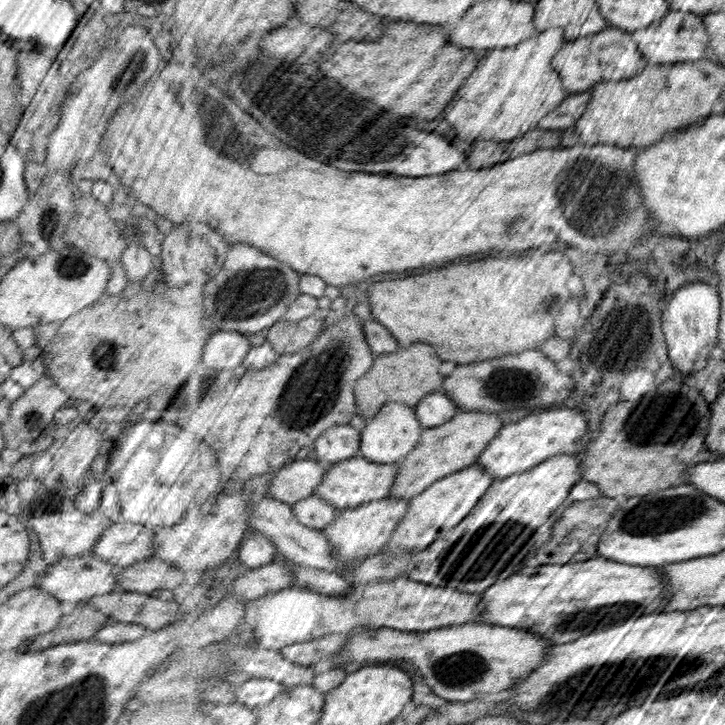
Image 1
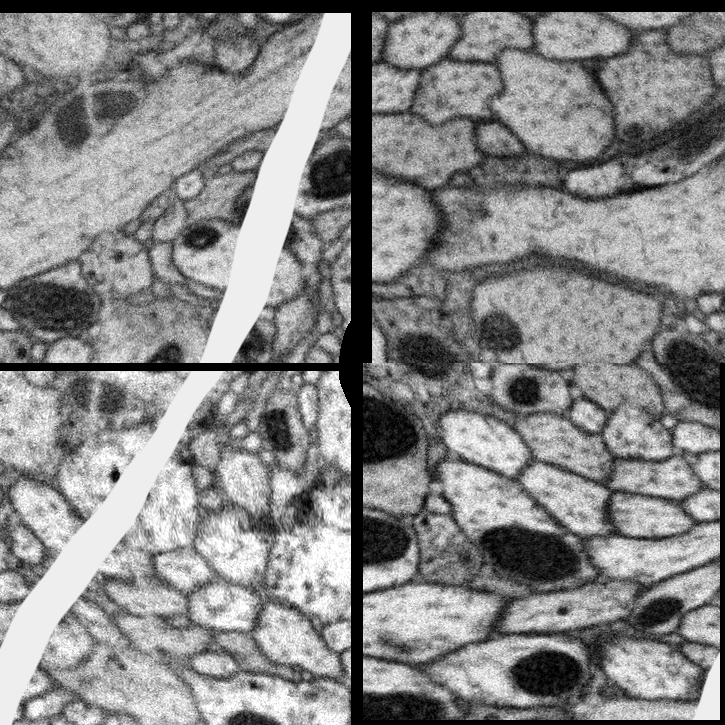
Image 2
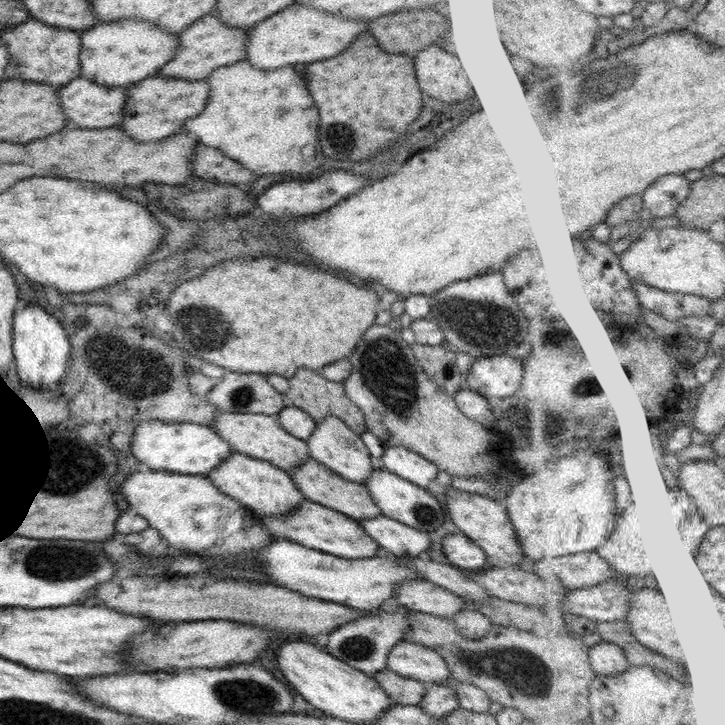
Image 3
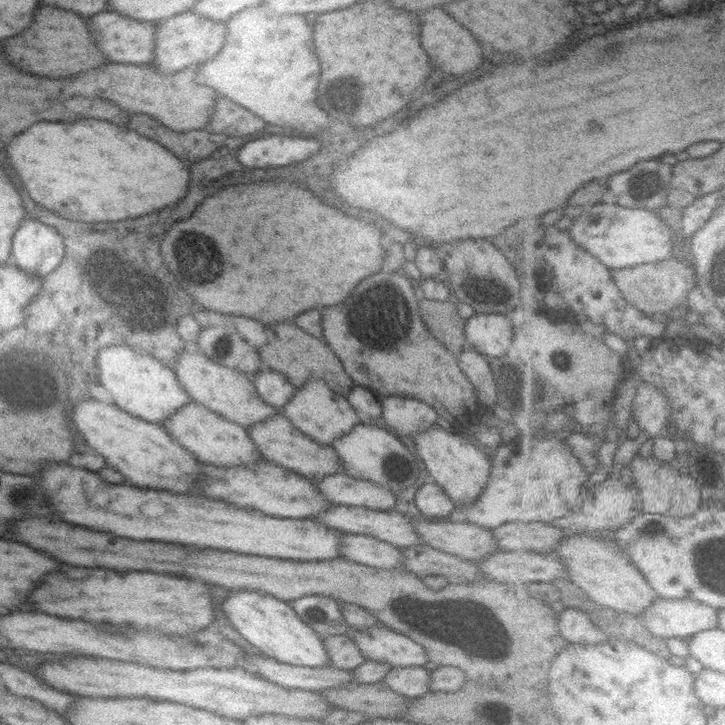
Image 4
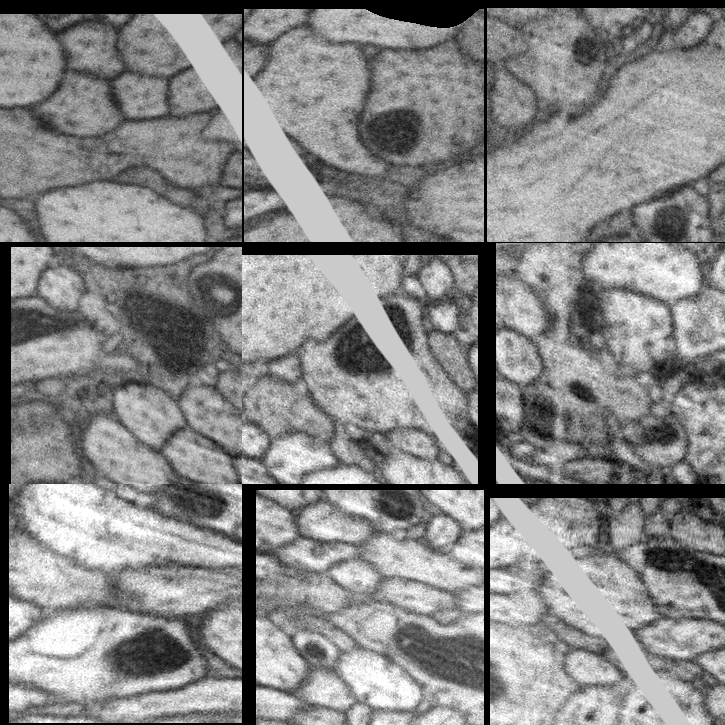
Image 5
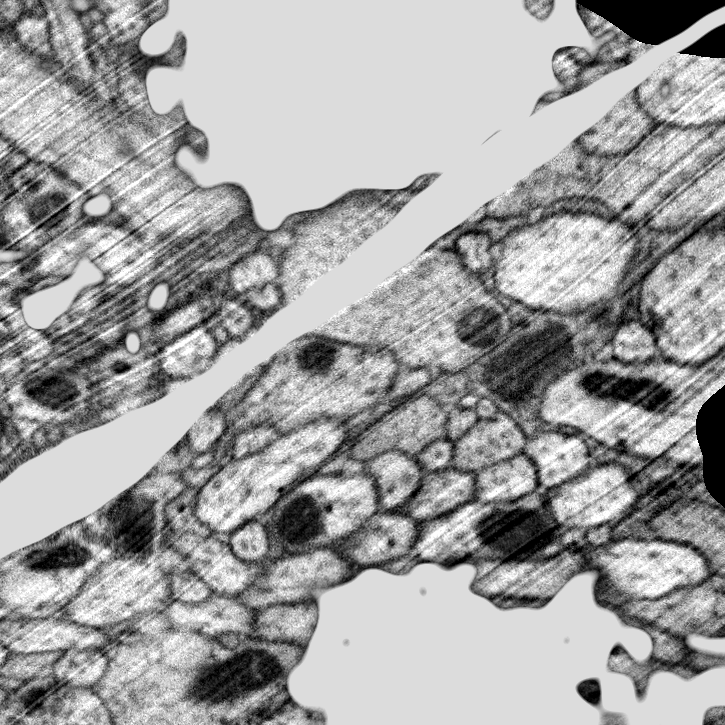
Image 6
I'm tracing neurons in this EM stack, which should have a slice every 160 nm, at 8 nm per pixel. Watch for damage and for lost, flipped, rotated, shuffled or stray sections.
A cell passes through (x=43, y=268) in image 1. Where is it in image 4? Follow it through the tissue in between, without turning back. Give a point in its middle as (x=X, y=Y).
(x=623, y=237)

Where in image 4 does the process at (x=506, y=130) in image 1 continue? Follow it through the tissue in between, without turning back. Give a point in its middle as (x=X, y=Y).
(x=269, y=67)

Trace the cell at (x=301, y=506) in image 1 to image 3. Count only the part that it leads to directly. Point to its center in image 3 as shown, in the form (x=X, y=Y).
(x=391, y=537)

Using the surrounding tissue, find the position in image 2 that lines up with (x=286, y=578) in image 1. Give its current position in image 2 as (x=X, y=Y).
(x=18, y=587)

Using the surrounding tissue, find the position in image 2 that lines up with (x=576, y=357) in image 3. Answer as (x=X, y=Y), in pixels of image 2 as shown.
(x=134, y=340)

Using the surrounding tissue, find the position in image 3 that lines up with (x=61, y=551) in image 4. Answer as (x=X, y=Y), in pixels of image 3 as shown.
(x=90, y=609)

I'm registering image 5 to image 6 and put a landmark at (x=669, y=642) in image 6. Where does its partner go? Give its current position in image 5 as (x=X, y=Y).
(x=19, y=602)

